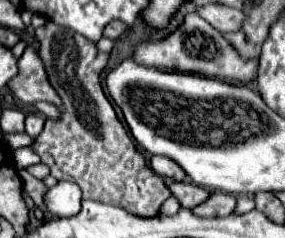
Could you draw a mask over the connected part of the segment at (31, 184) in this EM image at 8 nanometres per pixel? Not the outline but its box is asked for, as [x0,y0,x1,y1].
[18,169,46,209]

